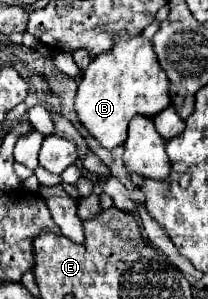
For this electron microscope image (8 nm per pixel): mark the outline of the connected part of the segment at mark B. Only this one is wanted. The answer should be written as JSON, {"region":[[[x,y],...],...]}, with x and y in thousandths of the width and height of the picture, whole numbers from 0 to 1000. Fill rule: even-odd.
{"region":[[[683,110],[635,117],[635,130],[548,130],[529,171],[462,184],[404,231],[365,311],[375,398],[510,498],[548,498],[606,472],[615,411],[644,385],[740,391],[817,344],[827,318],[808,318],[808,258],[750,197],[750,171],[731,171],[731,137]]]}

